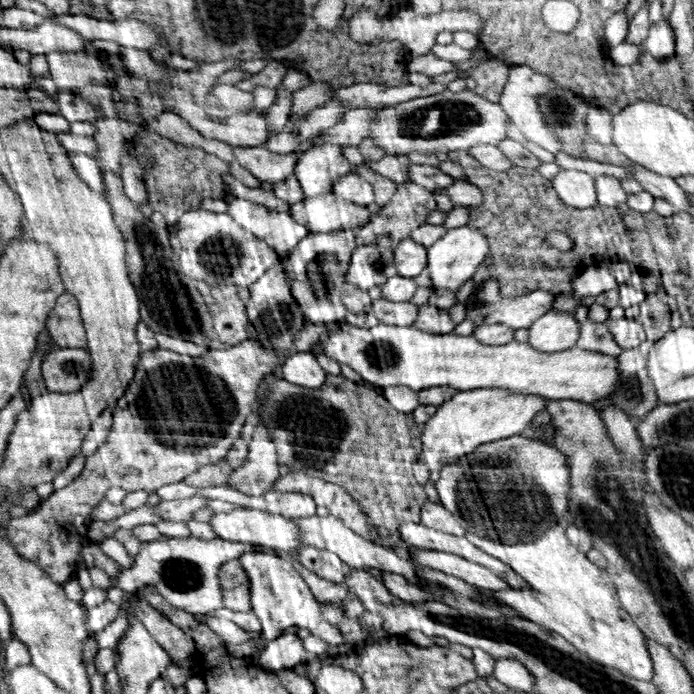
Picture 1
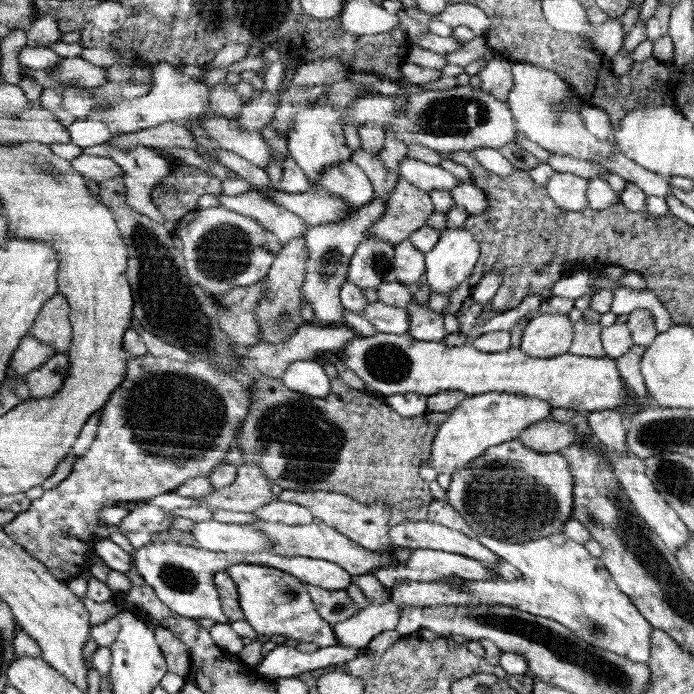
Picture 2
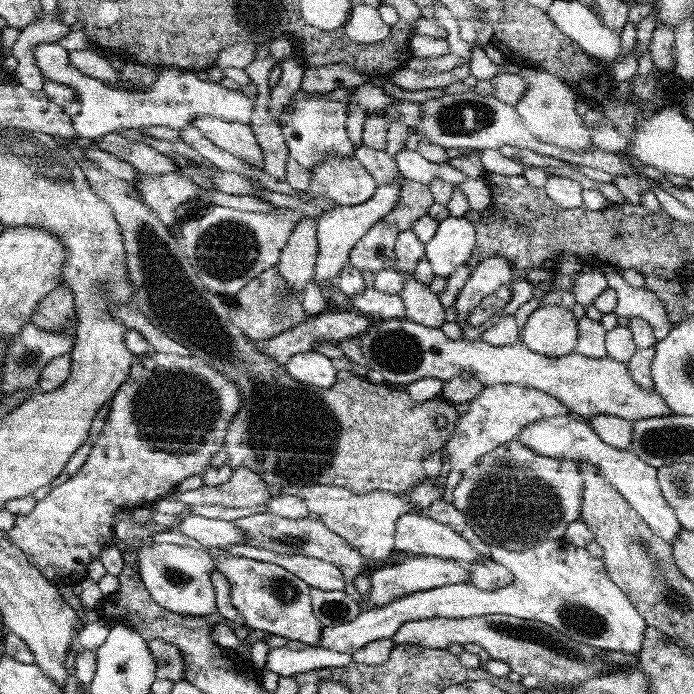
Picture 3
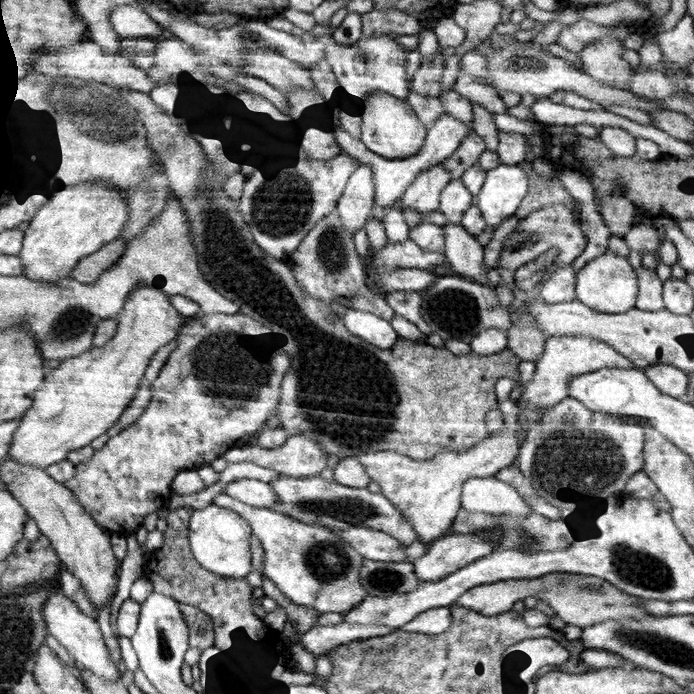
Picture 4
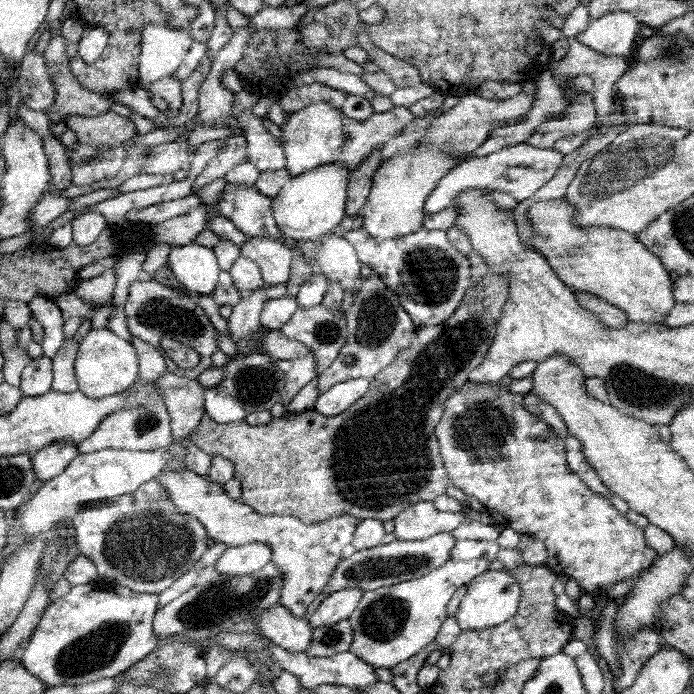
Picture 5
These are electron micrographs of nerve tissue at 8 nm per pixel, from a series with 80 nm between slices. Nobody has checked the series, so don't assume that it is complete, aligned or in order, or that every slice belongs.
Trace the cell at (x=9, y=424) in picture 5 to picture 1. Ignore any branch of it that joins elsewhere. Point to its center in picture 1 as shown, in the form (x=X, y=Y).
(x=391, y=357)

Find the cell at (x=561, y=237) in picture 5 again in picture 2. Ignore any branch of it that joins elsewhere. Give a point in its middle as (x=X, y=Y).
(x=23, y=274)

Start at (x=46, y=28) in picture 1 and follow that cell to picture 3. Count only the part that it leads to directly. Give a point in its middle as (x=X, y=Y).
(x=89, y=63)

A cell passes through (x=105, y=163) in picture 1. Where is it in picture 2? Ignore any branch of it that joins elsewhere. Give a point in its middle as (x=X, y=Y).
(x=171, y=135)

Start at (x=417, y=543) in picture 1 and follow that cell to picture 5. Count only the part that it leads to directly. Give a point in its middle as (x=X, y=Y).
(x=243, y=560)

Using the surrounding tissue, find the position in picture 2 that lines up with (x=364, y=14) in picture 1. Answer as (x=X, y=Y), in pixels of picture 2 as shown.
(x=360, y=2)

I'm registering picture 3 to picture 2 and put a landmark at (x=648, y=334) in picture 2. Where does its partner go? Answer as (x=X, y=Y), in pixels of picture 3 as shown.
(x=652, y=340)

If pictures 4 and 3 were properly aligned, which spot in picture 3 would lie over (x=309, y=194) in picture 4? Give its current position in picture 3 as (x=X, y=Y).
(x=253, y=242)

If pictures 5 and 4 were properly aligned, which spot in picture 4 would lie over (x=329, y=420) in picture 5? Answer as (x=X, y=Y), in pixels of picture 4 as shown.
(x=387, y=354)

